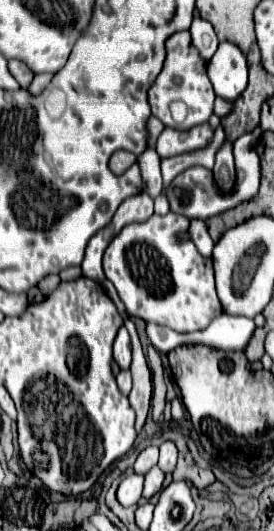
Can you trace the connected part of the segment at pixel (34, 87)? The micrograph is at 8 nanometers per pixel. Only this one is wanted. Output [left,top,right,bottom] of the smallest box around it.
[29,73,53,95]

